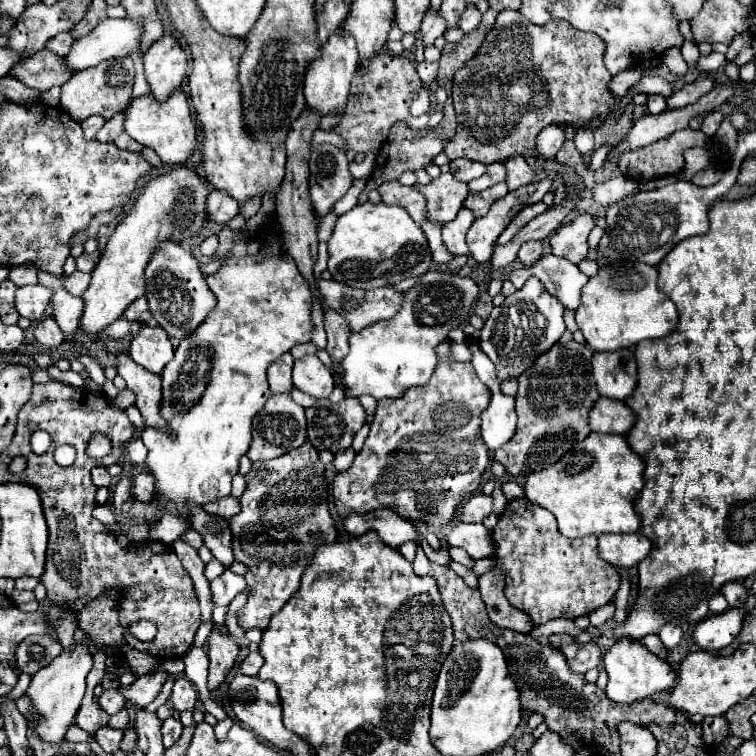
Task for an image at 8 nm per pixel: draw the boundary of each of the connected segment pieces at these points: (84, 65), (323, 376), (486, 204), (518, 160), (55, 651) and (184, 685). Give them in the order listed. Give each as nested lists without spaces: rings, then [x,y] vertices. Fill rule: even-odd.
[[[106,19],[88,33],[72,43],[64,65],[70,75],[96,67],[106,59],[128,57],[130,49],[138,45],[138,25],[130,25],[126,19]]]
[[[308,355],[294,361],[292,381],[294,387],[316,399],[326,399],[334,389],[332,371],[316,355]]]
[[[502,181],[502,183],[498,183],[498,185],[492,185],[492,187],[486,189],[486,191],[470,193],[470,195],[466,197],[464,205],[466,205],[468,209],[472,209],[476,217],[484,217],[484,215],[488,213],[490,205],[492,205],[494,201],[502,199],[506,193],[508,193],[508,189],[506,189],[506,183]]]
[[[510,157],[510,161],[506,161],[506,169],[508,169],[508,175],[506,175],[506,183],[508,183],[508,189],[514,191],[522,185],[528,185],[528,183],[536,183],[538,177],[536,173],[532,171],[532,167],[526,163],[524,157]]]
[[[30,635],[16,649],[16,659],[18,659],[16,665],[22,673],[34,675],[36,671],[50,665],[62,651],[64,651],[62,645],[54,637],[50,637],[50,635]]]
[[[186,677],[176,679],[170,703],[176,711],[186,711],[186,709],[192,709],[196,705],[196,689]]]

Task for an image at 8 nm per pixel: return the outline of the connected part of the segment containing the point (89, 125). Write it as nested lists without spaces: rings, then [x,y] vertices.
[[[94,115],[94,117],[88,117],[86,121],[82,121],[82,123],[80,123],[80,127],[82,127],[82,131],[84,131],[86,141],[94,139],[94,135],[96,135],[96,133],[98,133],[98,129],[104,125],[104,121],[106,121],[106,119],[102,119],[102,117]]]

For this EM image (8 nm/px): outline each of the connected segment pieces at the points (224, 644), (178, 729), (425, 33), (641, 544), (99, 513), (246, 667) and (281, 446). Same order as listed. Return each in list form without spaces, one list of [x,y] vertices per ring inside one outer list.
[[[214,629],[208,637],[208,659],[210,659],[210,673],[208,673],[208,689],[218,689],[238,657],[238,643],[228,637],[228,633]]]
[[[174,717],[166,719],[166,721],[162,723],[162,737],[164,737],[164,747],[166,747],[166,749],[168,749],[168,747],[172,747],[172,745],[178,741],[180,733],[182,733],[182,723],[180,723],[178,719],[174,719]]]
[[[428,9],[420,27],[424,45],[432,45],[436,37],[440,37],[444,31],[446,31],[446,21],[442,19],[442,15],[436,9]]]
[[[608,533],[598,537],[598,555],[618,569],[636,567],[652,549],[642,533]]]
[[[98,505],[93,511],[94,517],[104,525],[110,525],[116,522],[116,515],[107,505]]]
[[[250,653],[244,661],[242,661],[242,665],[240,665],[240,673],[244,673],[244,675],[258,675],[258,669],[262,667],[262,657],[260,657],[260,653]]]
[[[272,395],[272,399],[264,405],[264,409],[254,417],[252,425],[252,445],[248,449],[250,461],[266,461],[280,457],[284,453],[290,453],[292,449],[298,449],[306,443],[306,417],[304,409],[292,401],[290,395]]]

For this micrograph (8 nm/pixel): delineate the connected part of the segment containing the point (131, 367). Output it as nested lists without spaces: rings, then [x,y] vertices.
[[[118,355],[118,375],[126,379],[128,389],[136,395],[136,407],[144,417],[146,427],[158,429],[162,433],[168,433],[174,437],[174,431],[170,429],[168,421],[160,417],[160,403],[162,403],[162,379],[160,375],[154,375],[142,367],[138,367],[128,355]]]

